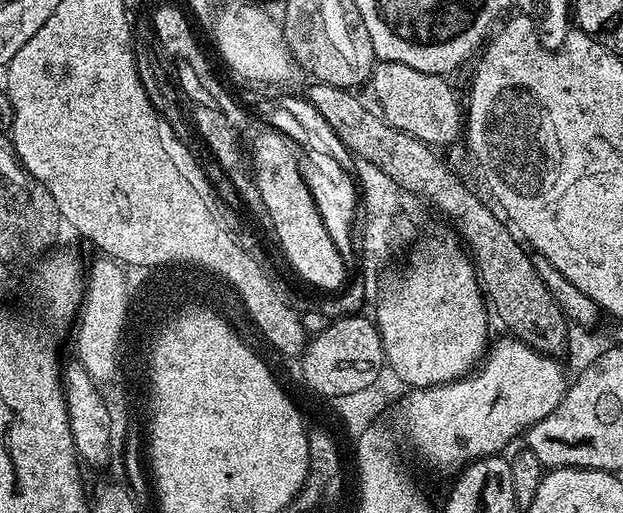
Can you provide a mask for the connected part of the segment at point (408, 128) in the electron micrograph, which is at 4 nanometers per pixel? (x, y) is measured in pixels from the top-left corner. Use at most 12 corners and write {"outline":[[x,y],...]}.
{"outline":[[381,60],[370,79],[393,128],[429,146],[462,136],[444,76]]}

